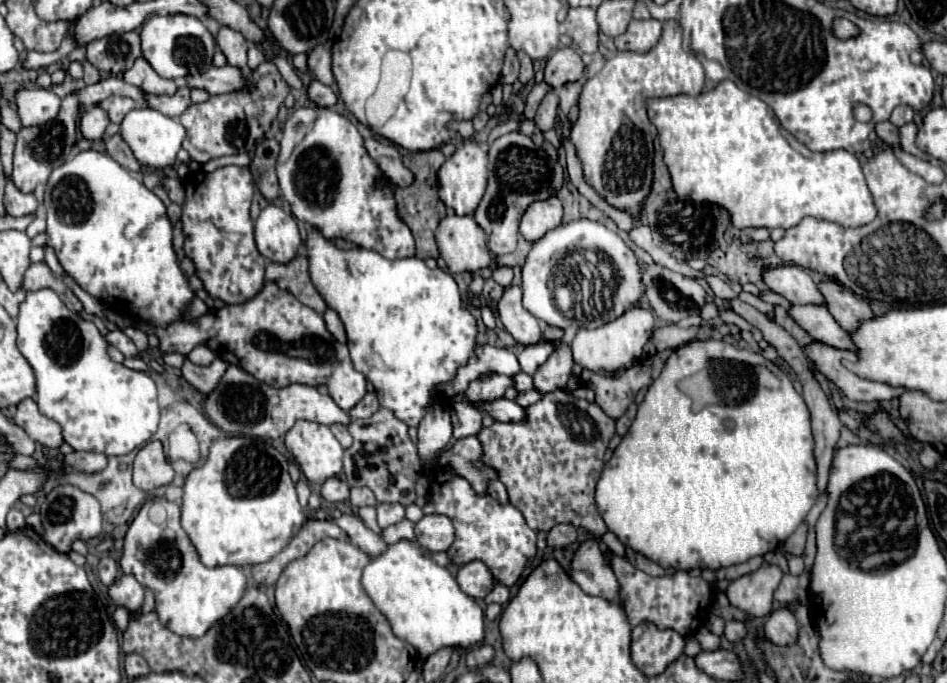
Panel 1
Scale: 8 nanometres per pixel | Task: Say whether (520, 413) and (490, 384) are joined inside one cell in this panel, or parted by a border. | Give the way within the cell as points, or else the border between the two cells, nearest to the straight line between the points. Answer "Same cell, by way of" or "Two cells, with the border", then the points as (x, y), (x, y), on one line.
Two cells, with the border (477, 406), (484, 405), (485, 403), (491, 403), (491, 401), (495, 401), (495, 399), (502, 399), (506, 396)

